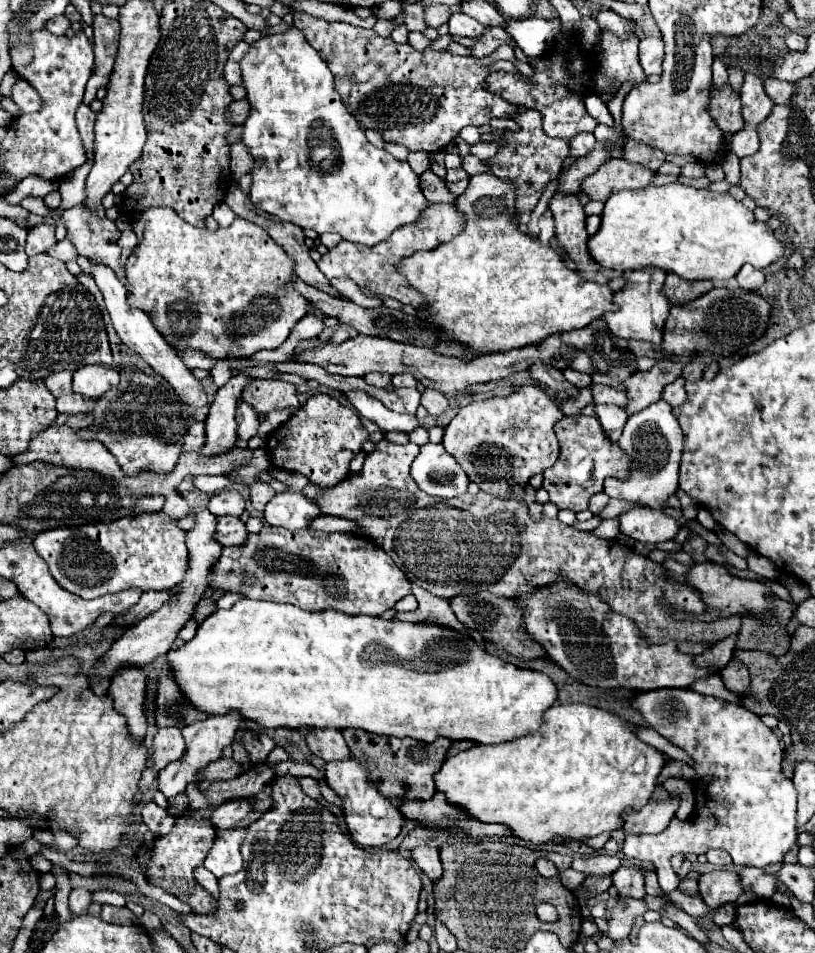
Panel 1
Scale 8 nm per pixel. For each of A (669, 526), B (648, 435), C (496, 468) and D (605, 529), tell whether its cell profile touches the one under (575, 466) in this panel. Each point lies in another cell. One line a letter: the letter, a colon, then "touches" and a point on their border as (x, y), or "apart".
A: apart
B: touches (618, 478)
C: touches (558, 444)
D: apart

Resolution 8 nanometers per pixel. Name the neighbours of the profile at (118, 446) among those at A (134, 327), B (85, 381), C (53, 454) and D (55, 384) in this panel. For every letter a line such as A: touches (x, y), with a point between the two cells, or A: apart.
A: touches (180, 398)
B: touches (112, 386)
C: touches (112, 455)
D: apart

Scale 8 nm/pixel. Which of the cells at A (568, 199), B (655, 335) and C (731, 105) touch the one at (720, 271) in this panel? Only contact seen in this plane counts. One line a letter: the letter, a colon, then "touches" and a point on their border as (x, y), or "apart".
A: touches (590, 254)
B: touches (647, 266)
C: apart

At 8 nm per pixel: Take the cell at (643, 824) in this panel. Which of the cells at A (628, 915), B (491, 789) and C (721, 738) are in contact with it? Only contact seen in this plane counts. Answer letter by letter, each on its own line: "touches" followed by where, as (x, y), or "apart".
A: apart
B: touches (634, 811)
C: touches (651, 833)

